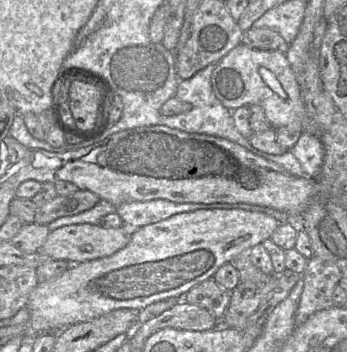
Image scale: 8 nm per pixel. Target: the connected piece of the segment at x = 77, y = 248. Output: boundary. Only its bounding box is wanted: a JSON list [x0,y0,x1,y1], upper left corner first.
[41,224,132,264]

